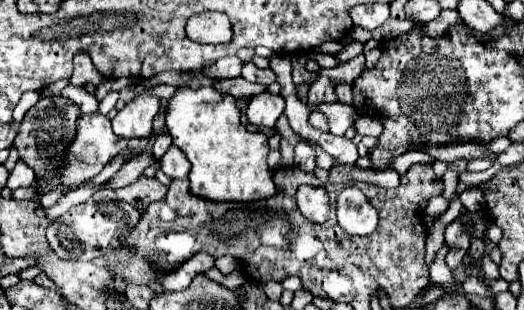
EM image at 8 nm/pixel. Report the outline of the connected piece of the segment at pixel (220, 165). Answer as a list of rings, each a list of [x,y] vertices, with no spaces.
[[[180,87],[168,101],[166,127],[172,141],[184,151],[192,165],[188,173],[192,195],[216,203],[252,203],[280,193],[268,167],[270,149],[266,135],[252,133],[240,123],[240,109],[236,107],[234,97],[224,97],[212,87],[202,87],[196,91]]]

